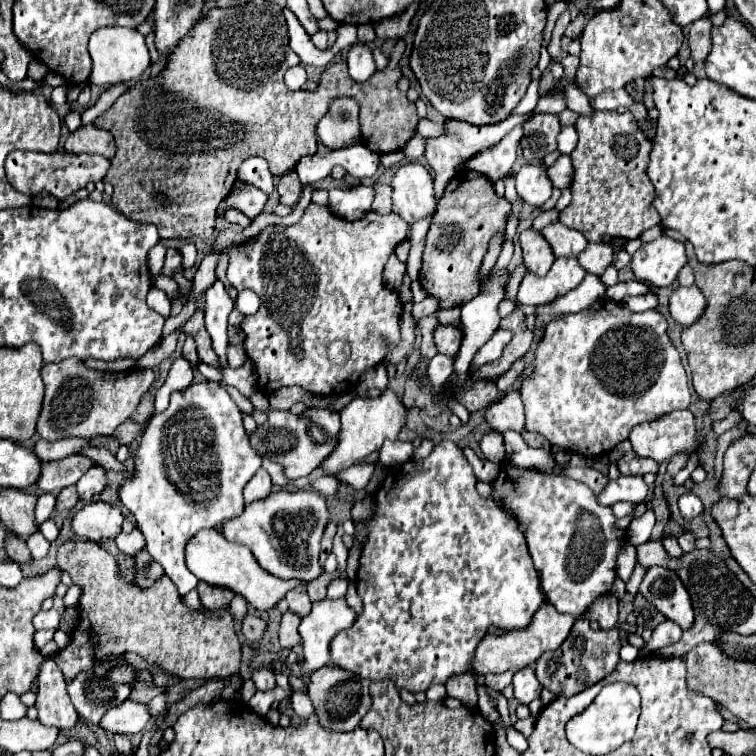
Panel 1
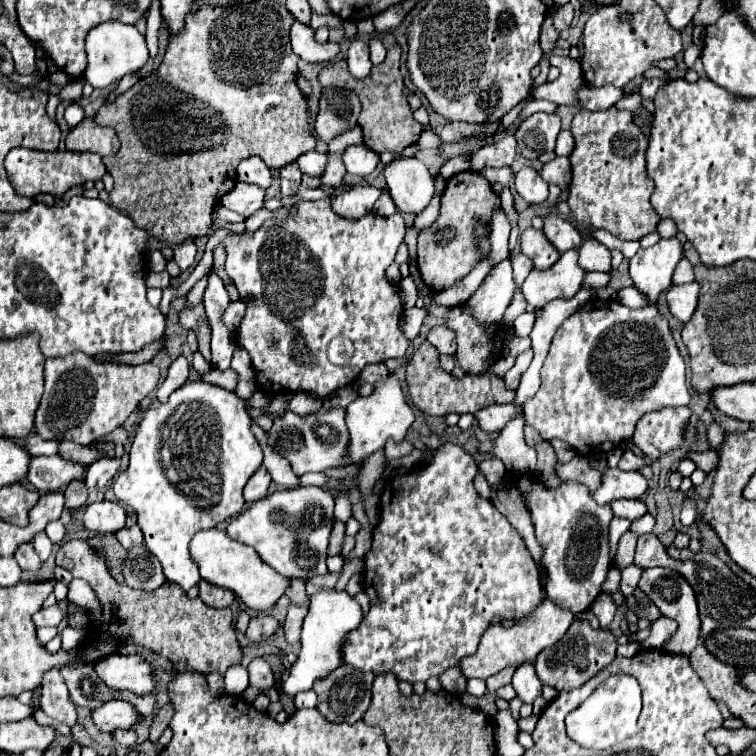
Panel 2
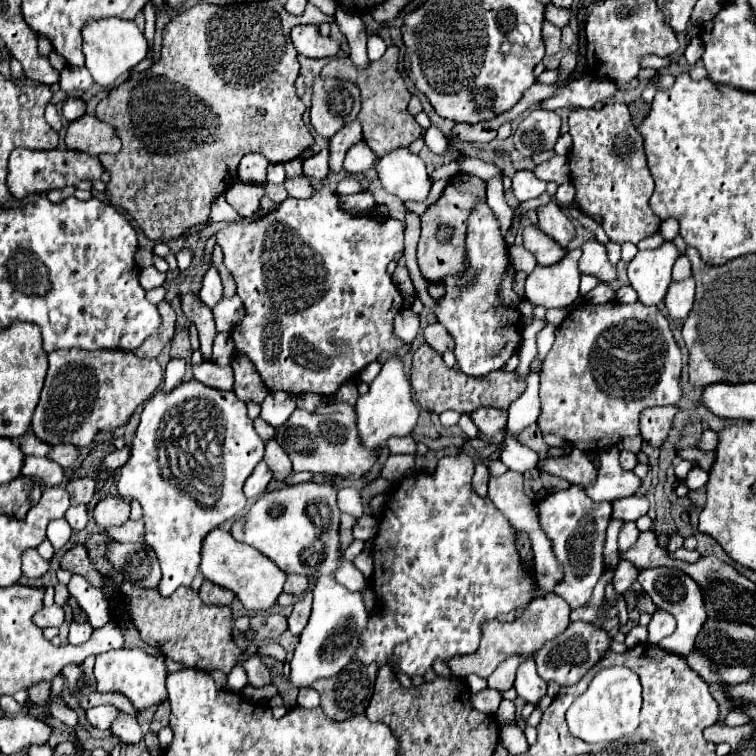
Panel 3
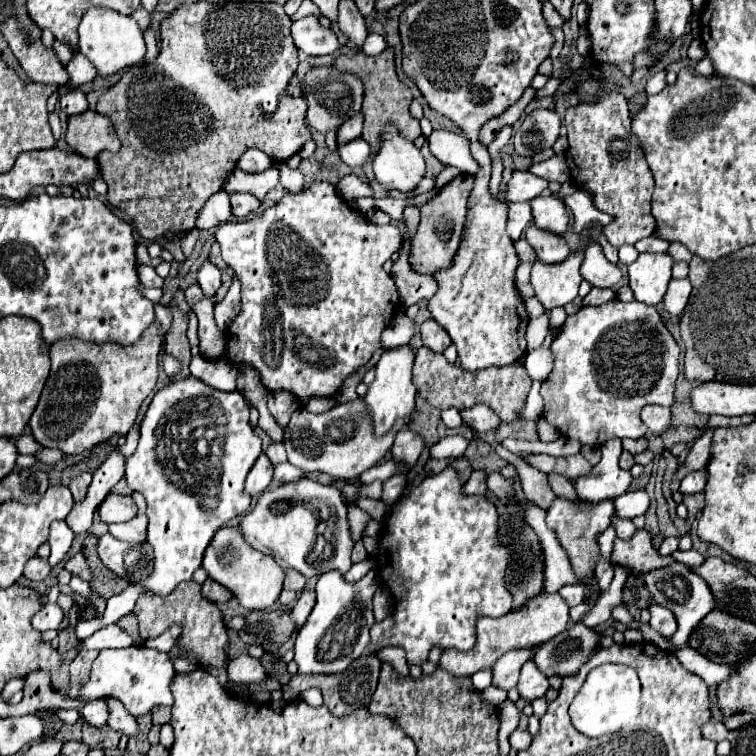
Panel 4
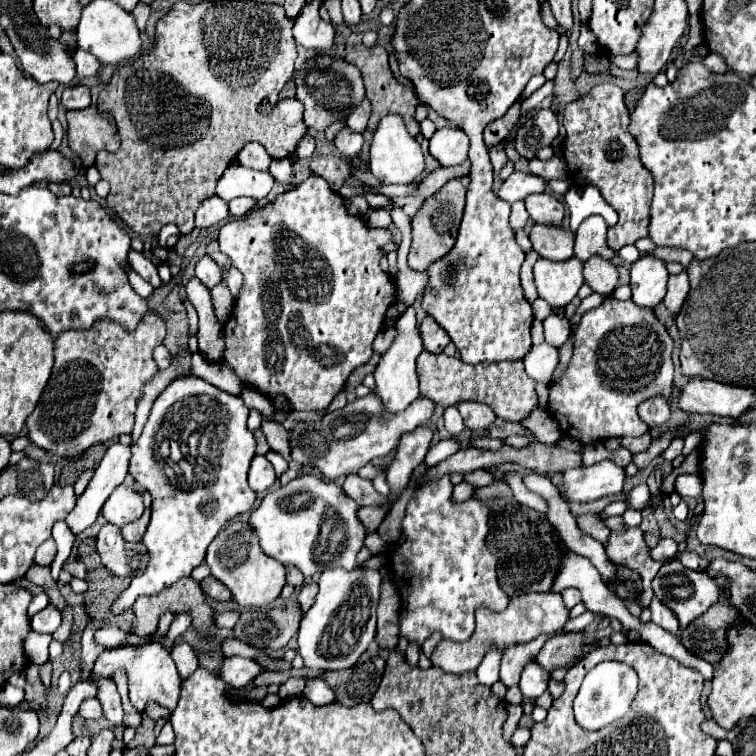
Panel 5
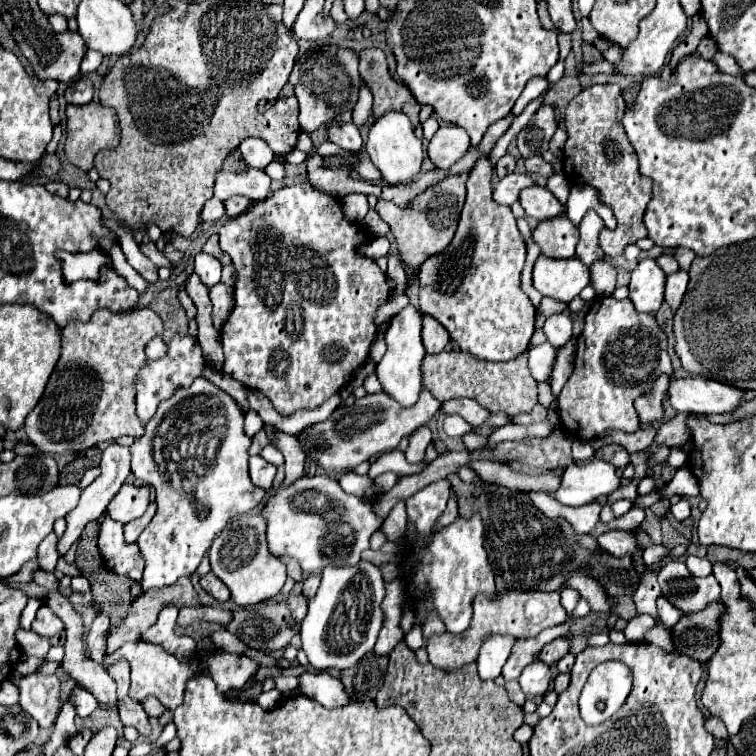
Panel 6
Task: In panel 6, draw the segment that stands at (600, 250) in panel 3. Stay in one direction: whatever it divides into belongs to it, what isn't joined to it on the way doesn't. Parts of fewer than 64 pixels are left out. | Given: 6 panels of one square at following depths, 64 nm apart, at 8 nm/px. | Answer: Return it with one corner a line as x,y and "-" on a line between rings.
598,260
590,266
592,286
600,296
610,296
616,288
616,268
608,260

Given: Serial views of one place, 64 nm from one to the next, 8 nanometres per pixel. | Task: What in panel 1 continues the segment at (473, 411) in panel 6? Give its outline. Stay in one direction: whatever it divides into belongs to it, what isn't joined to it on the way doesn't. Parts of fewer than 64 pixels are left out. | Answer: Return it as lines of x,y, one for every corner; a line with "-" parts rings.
510,390
504,400
488,406
484,412
484,422
500,434
506,430
520,432
524,428
524,408
520,394
516,390

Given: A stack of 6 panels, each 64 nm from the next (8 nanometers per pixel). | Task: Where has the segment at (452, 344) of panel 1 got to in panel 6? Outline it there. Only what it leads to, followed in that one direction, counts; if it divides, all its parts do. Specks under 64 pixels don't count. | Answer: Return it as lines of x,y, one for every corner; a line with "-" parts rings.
424,314
424,328
422,328
422,340
426,352
442,352
444,346
450,342
450,336
446,328
436,322
436,318

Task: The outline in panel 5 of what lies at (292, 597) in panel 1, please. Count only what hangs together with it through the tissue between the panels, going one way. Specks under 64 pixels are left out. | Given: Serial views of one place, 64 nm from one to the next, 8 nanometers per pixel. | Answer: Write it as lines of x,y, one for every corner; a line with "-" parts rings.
288,564
286,566
286,582
288,584
292,584
292,586
302,586
304,584
304,576
302,576
302,572
294,566
294,564

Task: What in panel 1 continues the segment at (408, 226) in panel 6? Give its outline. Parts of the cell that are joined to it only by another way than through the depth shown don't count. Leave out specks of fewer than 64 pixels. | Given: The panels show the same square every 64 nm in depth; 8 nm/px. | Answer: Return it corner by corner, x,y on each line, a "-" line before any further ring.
464,168
448,182
426,234
420,270
420,284
428,294
442,298
440,308
460,306
478,294
478,268
488,250
488,242
496,232
506,228
506,218
510,214
510,202
496,196
492,182
486,176

